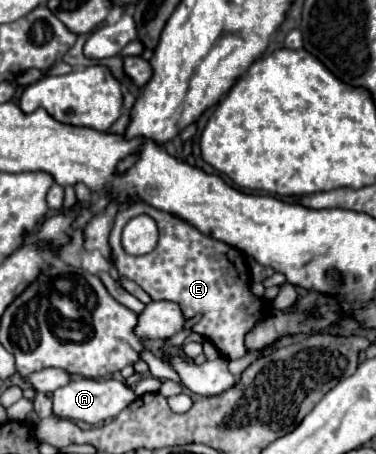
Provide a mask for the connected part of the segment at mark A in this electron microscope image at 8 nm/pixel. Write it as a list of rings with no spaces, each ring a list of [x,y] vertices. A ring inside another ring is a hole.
[[[78,377],[78,379],[72,379],[68,385],[54,391],[54,415],[62,417],[62,419],[84,421],[84,423],[96,425],[110,417],[116,417],[134,399],[136,399],[134,391],[116,379],[102,379],[102,383],[100,383],[96,379]]]

